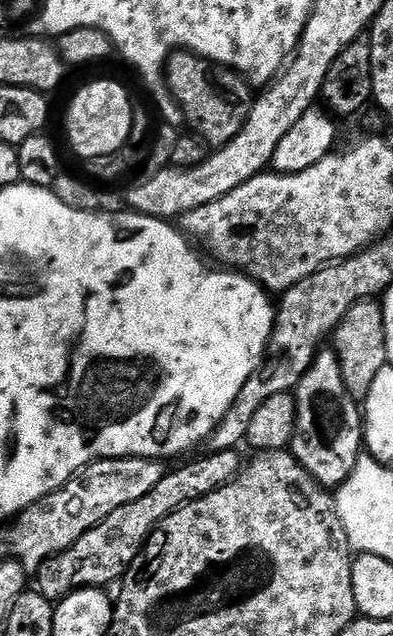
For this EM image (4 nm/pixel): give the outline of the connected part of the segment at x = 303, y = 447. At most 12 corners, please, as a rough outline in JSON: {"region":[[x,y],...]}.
{"region":[[337,352],[297,385],[289,450],[337,489],[364,453],[363,408]]}

